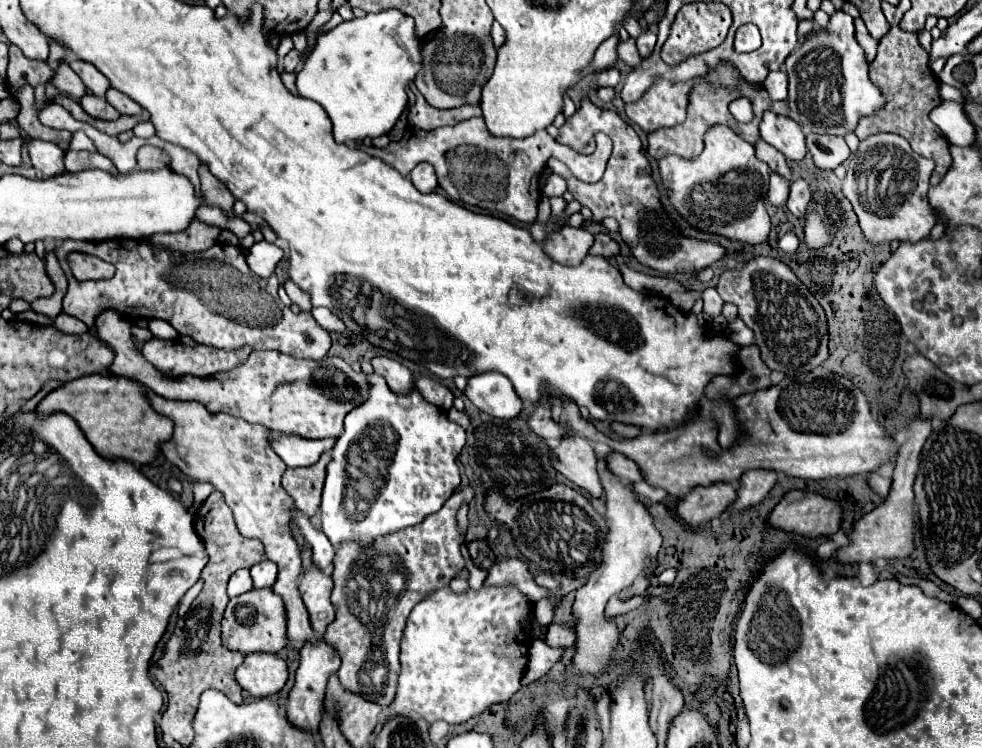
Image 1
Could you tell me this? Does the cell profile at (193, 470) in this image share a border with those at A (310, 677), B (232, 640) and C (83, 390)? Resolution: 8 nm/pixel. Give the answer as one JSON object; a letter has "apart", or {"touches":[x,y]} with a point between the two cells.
{"A":{"touches":[310,640]},"B":{"touches":[285,610]},"C":{"touches":[164,415]}}

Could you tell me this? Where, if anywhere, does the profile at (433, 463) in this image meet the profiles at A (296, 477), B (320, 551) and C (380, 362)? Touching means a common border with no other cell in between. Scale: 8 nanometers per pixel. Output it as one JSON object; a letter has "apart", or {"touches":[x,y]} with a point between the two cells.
{"A":{"touches":[324,480]},"B":{"touches":[329,538]},"C":{"touches":[388,385]}}

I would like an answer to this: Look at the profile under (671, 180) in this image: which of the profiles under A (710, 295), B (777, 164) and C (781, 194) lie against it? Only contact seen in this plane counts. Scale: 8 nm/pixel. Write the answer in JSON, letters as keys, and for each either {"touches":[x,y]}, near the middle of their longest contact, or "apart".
{"A":"apart","B":{"touches":[761,159]},"C":{"touches":[768,186]}}

